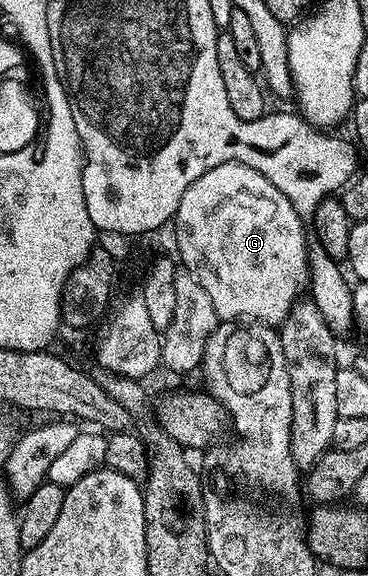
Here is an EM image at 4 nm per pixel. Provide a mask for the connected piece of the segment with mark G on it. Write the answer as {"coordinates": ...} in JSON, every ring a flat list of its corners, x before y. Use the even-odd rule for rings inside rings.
{"coordinates":[[224,164,223,166,208,168,206,172,202,172,199,178,195,178,195,182,191,182,191,186,187,186,187,190,183,194,175,213,175,224,176,220,178,252,176,252,176,255,179,260,179,255,181,255,182,261,180,260,180,263,183,265,184,271,193,275,199,282,199,286,203,286,203,290,207,290,207,295,211,297,211,306,215,306,215,314,222,321,236,320,238,322,256,322,279,326,289,317,289,312,294,304,298,303,300,296,297,295,301,291,305,292,310,287,309,246,306,225,299,218,299,214,295,214,293,203,278,188,271,186,271,182,267,182,267,178,263,174,259,174,259,170,251,170,251,166,246,164]]}

